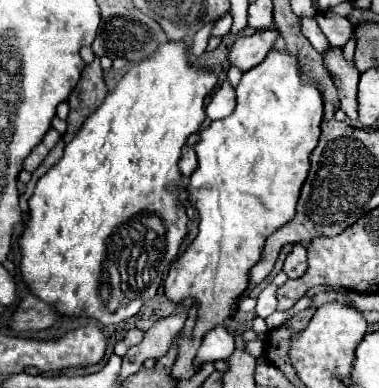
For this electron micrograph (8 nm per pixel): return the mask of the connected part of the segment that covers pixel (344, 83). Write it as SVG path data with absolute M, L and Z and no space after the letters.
M330 46L330 50L324 54L324 64L326 64L326 68L328 68L328 72L336 84L340 108L346 112L346 116L350 120L358 120L356 90L358 90L360 72L356 70L356 66L348 64L344 60L342 48L336 48L336 46Z

